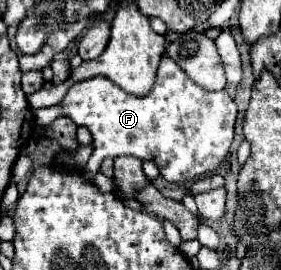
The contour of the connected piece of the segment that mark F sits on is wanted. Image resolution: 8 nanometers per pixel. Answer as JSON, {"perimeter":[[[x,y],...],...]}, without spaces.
{"perimeter":[[[162,57],[154,89],[146,97],[122,93],[118,85],[98,75],[72,85],[60,105],[36,109],[34,115],[38,125],[50,125],[58,115],[68,115],[76,125],[90,129],[94,150],[84,167],[90,179],[94,179],[102,159],[132,155],[154,161],[166,181],[186,183],[216,171],[224,161],[234,137],[236,111],[236,103],[224,89],[200,89],[174,61]]]}

